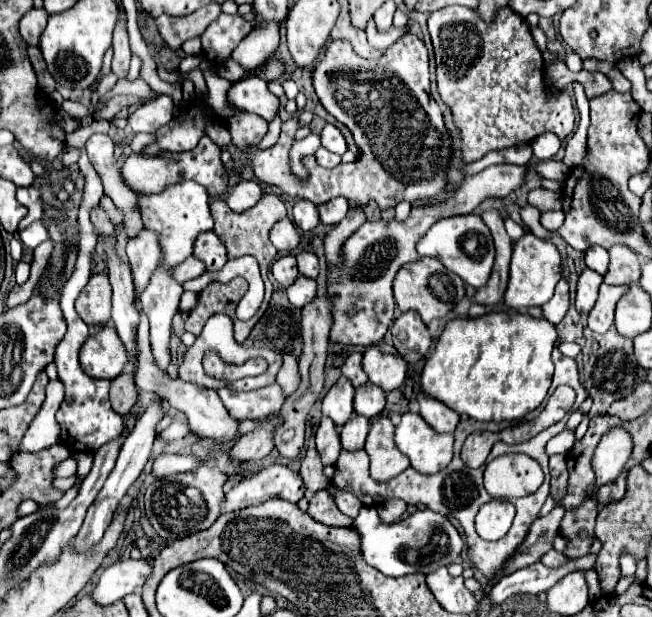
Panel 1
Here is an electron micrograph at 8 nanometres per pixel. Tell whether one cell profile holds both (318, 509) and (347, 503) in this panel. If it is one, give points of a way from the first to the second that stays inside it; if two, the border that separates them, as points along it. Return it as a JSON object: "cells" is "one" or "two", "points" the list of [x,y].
{"cells":"two","points":[[326,489],[332,494],[338,509],[344,515],[354,518]]}

